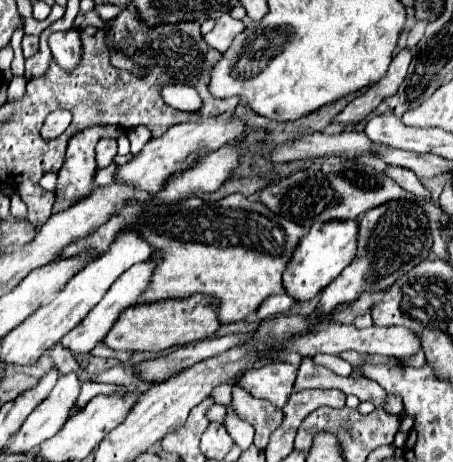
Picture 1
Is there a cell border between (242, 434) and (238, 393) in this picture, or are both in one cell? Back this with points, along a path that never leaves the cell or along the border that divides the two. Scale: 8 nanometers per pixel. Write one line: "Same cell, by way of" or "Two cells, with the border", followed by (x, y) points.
Two cells, with the border (232, 403), (239, 418), (249, 422), (255, 429), (253, 445)

